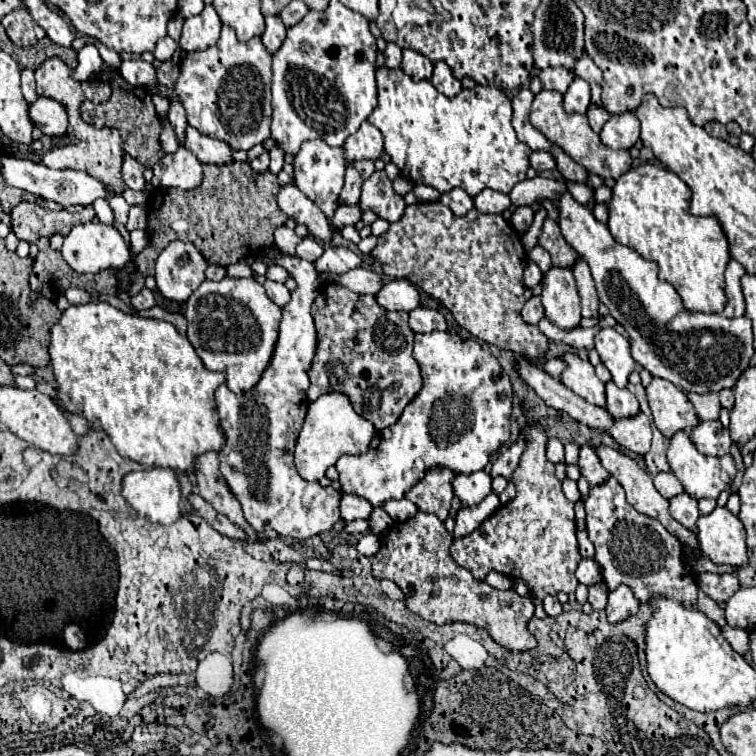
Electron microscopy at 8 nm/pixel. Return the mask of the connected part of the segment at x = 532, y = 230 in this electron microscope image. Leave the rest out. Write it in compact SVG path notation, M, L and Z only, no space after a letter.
M538 210L536 216L534 216L532 226L528 228L528 232L526 232L524 238L522 238L522 244L524 244L524 248L526 248L528 252L530 252L530 250L536 246L536 242L538 242L538 234L540 234L540 226L542 226L544 216L546 216L546 212L544 212L544 210Z

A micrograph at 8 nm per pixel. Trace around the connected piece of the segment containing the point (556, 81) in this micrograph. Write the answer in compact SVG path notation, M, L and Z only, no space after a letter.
M546 68L538 72L538 78L542 80L544 90L556 90L560 94L564 94L568 90L568 86L574 80L574 72L568 68Z

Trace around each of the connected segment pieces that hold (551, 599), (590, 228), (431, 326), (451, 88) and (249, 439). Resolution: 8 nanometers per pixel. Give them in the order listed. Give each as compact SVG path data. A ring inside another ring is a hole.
M546 596L546 598L544 598L544 612L546 612L548 616L558 616L558 614L562 612L562 604L558 602L556 596Z
M566 190L562 196L554 200L558 208L558 226L562 230L562 236L566 242L588 262L592 270L592 278L596 282L596 290L600 296L600 302L610 310L610 316L624 326L624 330L630 334L630 354L632 358L642 364L652 376L670 380L676 388L682 392L696 392L696 394L710 394L720 392L724 388L734 388L742 372L750 366L750 360L754 356L754 344L752 344L752 326L746 316L740 318L726 318L720 314L700 314L690 312L684 306L680 306L680 296L668 282L658 280L658 266L656 262L650 262L642 258L634 248L616 244L606 224L598 222L594 214L578 204L572 194Z
M416 308L410 312L410 328L416 334L426 334L426 332L446 332L448 324L444 320L444 316L438 310L430 310L430 308Z
M436 62L436 64L434 64L434 74L432 74L430 82L434 84L434 88L436 88L438 92L442 92L442 94L448 96L448 98L456 96L456 94L462 90L460 80L456 80L456 78L452 76L452 72L450 72L448 66L446 66L446 62Z
M264 248L262 256L286 268L288 274L296 280L296 290L292 292L292 300L282 308L280 334L272 360L260 382L248 390L254 392L254 398L248 392L244 392L240 398L224 384L216 390L220 428L226 434L226 444L220 450L220 472L230 492L240 502L246 522L256 532L270 526L280 536L302 540L330 530L340 520L342 498L340 492L330 486L322 488L318 482L304 480L294 468L294 446L309 406L308 370L316 350L316 330L310 316L310 306L320 290L320 282L312 262L290 254L276 256L274 248ZM276 386L280 386L280 390L274 390Z

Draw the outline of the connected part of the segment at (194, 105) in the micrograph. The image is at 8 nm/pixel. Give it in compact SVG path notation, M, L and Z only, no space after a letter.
M222 26L214 46L184 54L178 64L180 76L168 98L170 102L180 100L184 104L188 124L198 132L226 142L232 150L250 150L254 144L270 138L270 64L272 54L258 36L240 42L230 26Z

